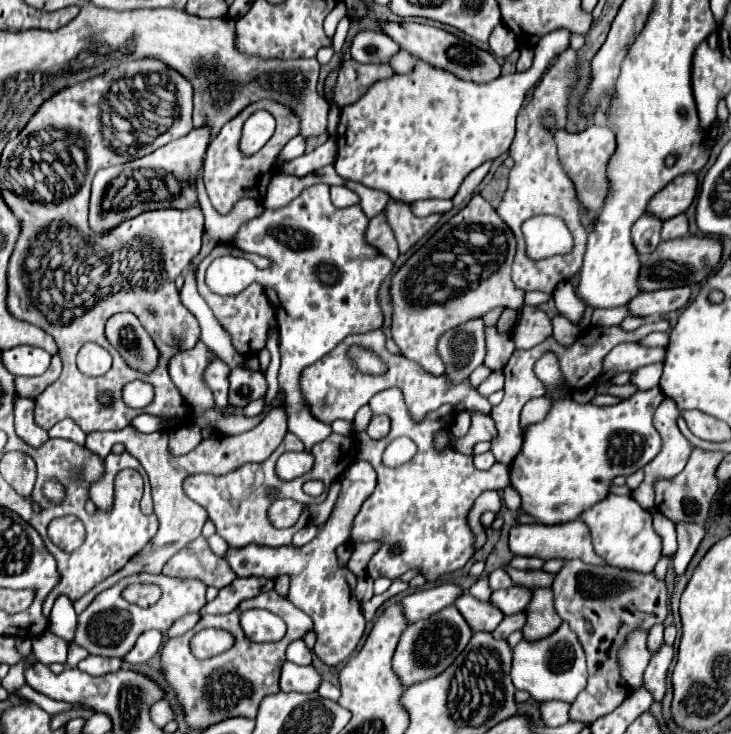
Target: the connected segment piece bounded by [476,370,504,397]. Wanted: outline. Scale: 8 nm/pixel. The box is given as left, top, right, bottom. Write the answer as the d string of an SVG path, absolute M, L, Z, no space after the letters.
M502 370L492 372L492 376L486 379L476 390L481 396L488 397L504 386L504 374Z

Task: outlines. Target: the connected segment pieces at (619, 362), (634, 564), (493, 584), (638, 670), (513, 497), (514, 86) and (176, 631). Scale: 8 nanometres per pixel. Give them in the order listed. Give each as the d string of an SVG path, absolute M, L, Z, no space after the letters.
M624 342L608 354L602 376L614 376L618 372L634 372L642 366L660 362L664 358L664 354L666 354L664 348L646 348L642 344Z
M608 494L608 498L604 498L602 502L584 510L580 518L590 530L594 552L608 564L644 572L654 570L658 558L662 556L662 540L658 534L654 534L652 514L644 510L634 498Z
M498 568L498 570L494 570L490 574L490 588L492 590L508 588L508 586L512 586L512 580L510 580L510 576L508 576L508 572L504 568Z
M648 632L632 634L632 638L628 638L628 642L624 644L624 650L620 650L620 664L624 670L624 678L630 684L642 684L644 670L650 662L650 654L646 650L646 636Z
M511 486L504 489L503 501L510 510L518 510L521 507L521 498Z
M558 28L548 33L533 47L534 59L530 70L522 74L500 76L488 84L474 84L460 80L445 70L428 66L418 60L418 66L410 74L394 74L388 80L376 82L358 102L344 106L340 112L340 124L336 132L336 172L342 178L360 182L368 188L386 192L390 198L412 204L424 198L452 198L462 180L486 160L504 154L514 138L516 116L522 108L526 92L536 86L550 62L570 48L572 32Z
M188 614L188 616L180 618L180 620L178 620L178 622L164 634L164 638L174 638L174 636L182 636L182 634L186 634L198 620L200 620L198 614Z

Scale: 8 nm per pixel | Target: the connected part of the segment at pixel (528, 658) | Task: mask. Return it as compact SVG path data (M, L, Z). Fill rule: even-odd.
M564 622L552 636L540 640L540 642L526 642L522 640L514 648L514 662L512 662L512 682L518 690L528 692L538 702L548 700L562 700L562 702L574 702L576 696L586 688L586 660L582 646L568 630L568 624Z

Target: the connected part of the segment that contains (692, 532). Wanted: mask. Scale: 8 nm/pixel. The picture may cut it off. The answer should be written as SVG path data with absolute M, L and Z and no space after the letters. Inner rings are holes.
M676 524L678 530L678 550L674 554L674 572L676 576L682 576L698 548L698 544L704 538L704 526L696 526L696 524Z

